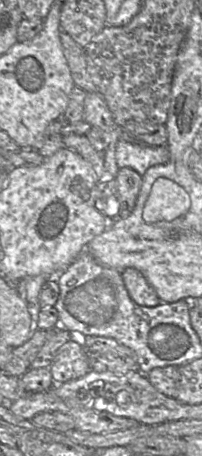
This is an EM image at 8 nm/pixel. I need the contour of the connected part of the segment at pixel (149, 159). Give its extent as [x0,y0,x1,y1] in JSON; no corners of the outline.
[115,141,170,176]

